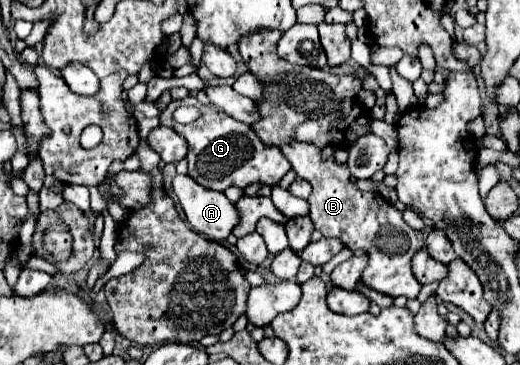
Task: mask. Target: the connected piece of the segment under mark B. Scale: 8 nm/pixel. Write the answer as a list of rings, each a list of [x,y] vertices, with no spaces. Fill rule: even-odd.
[[[296,140],[286,142],[282,154],[292,164],[296,174],[312,184],[310,202],[310,220],[322,236],[340,238],[346,248],[366,248],[368,250],[368,266],[362,274],[362,282],[372,290],[386,296],[406,296],[418,298],[422,284],[412,274],[412,254],[418,248],[424,248],[424,236],[418,230],[412,230],[404,220],[402,212],[398,212],[388,200],[384,200],[376,192],[360,192],[356,184],[350,182],[348,166],[338,166],[332,158],[326,162],[320,160],[320,148],[302,144]]]

